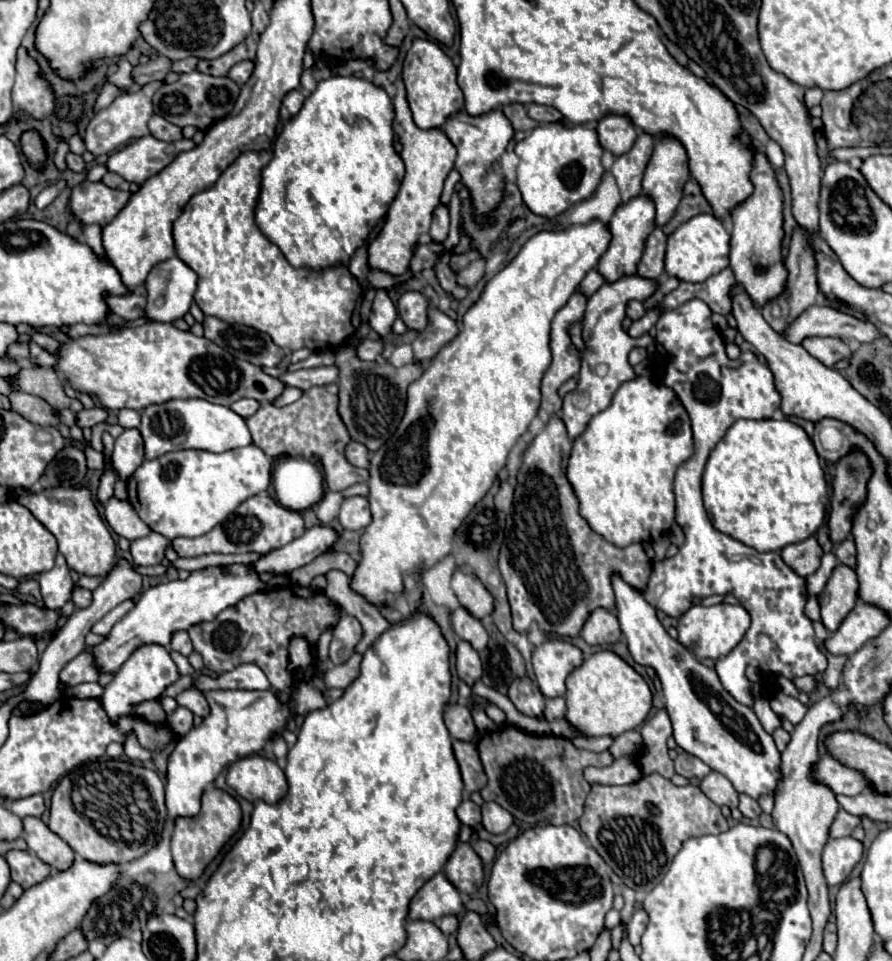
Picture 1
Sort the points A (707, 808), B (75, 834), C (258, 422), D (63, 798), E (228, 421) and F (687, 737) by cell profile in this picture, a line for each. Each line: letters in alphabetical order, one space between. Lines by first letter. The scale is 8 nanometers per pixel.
A
B D
C
E
F

